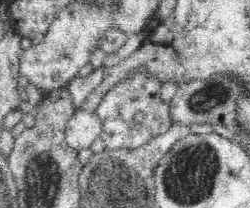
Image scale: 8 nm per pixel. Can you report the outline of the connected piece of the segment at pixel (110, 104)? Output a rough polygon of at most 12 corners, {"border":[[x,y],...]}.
{"border":[[145,68],[102,96],[107,149],[142,146],[171,127]]}

